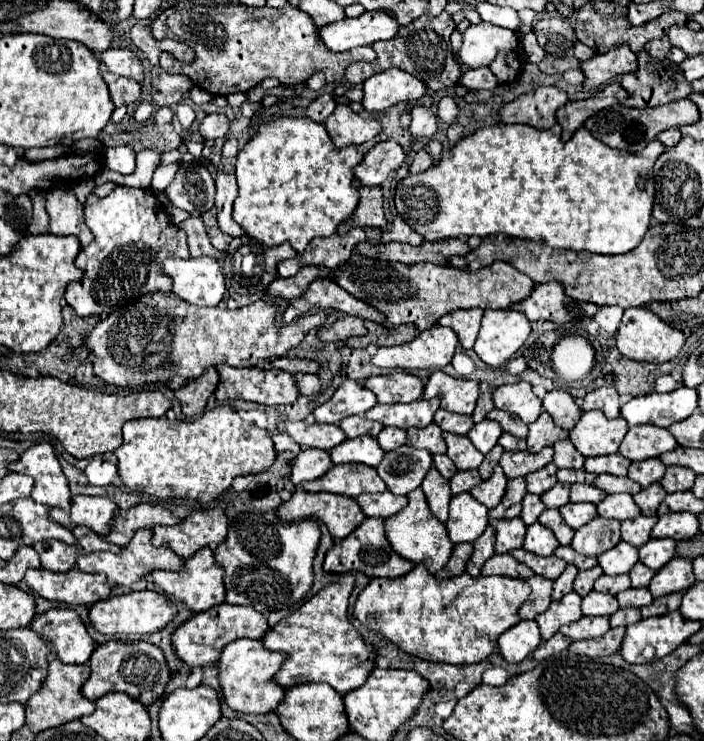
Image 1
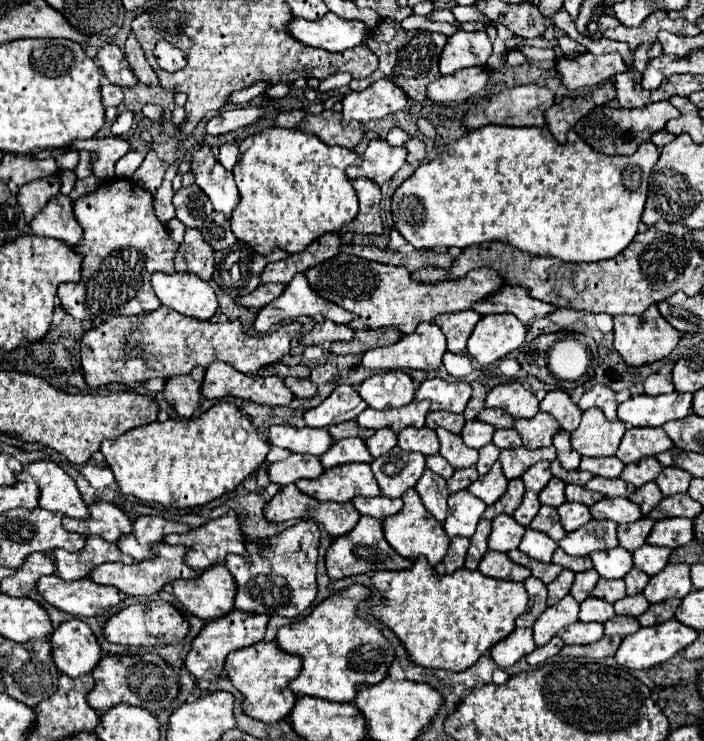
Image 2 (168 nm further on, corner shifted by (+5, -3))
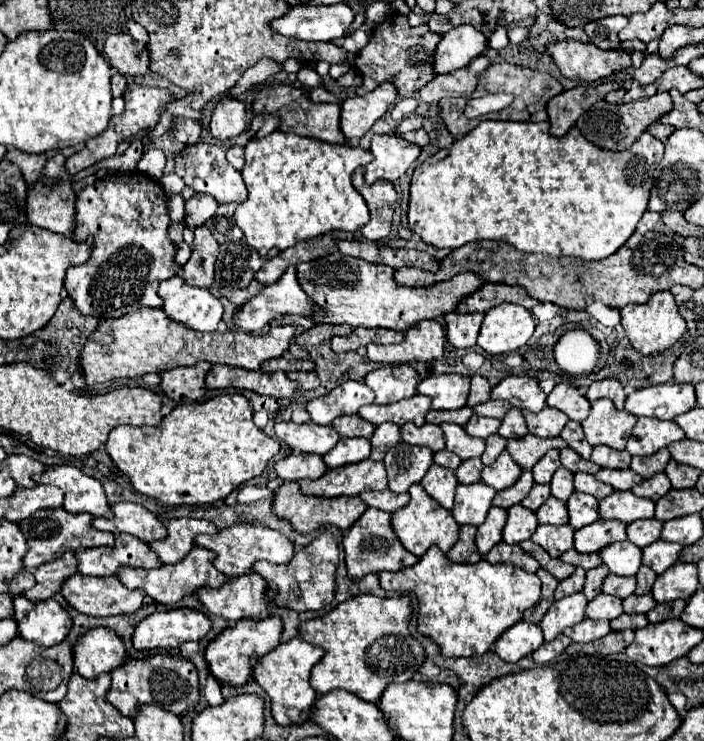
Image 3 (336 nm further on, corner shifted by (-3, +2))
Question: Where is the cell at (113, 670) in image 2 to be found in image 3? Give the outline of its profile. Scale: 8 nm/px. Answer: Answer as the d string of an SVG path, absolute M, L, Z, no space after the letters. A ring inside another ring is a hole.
M149 655L143 659L127 659L121 667L115 667L111 671L111 691L105 695L105 699L119 709L123 715L133 717L137 707L143 703L153 703L165 711L171 711L175 715L181 715L199 701L199 681L197 681L197 669L189 659L171 657L171 655Z

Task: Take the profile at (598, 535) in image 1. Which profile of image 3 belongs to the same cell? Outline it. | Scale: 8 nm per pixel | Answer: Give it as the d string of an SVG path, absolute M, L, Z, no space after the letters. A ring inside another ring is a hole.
M597 519L595 523L575 531L575 549L579 553L597 553L603 547L615 541L625 541L625 539L627 539L625 523Z

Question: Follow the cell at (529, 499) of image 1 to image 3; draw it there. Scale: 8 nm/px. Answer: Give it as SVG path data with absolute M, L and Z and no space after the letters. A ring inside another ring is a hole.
M533 485L533 489L531 489L531 493L523 499L523 507L527 507L527 509L531 509L531 511L537 511L547 499L551 497L551 493L549 493L549 485Z

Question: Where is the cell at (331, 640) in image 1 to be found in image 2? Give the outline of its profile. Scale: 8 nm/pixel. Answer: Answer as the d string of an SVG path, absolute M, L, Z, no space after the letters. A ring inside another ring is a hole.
M355 584L355 586L347 588L345 592L333 594L327 600L323 600L307 618L279 628L277 640L275 640L279 644L279 648L283 652L297 654L297 656L303 658L301 674L289 684L293 694L325 698L325 700L331 700L331 702L351 702L355 698L355 694L357 694L357 686L361 686L361 684L373 686L373 684L379 684L381 680L387 678L389 666L395 660L395 648L389 644L389 640L383 636L383 632L381 632L381 628L377 624L371 626L367 620L357 616L357 608L369 596L371 596L369 588Z

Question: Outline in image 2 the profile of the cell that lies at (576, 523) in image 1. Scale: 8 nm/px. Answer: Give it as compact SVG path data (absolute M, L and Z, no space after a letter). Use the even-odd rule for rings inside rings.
M579 502L561 504L559 516L561 516L561 526L565 528L565 532L573 532L591 520L589 508L585 504L579 504Z

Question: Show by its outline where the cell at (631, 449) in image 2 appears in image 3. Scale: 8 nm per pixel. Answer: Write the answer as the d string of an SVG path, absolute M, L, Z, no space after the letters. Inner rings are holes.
M639 417L627 441L627 451L631 455L645 457L681 439L685 439L685 433L681 431L677 423L651 419L651 417Z

